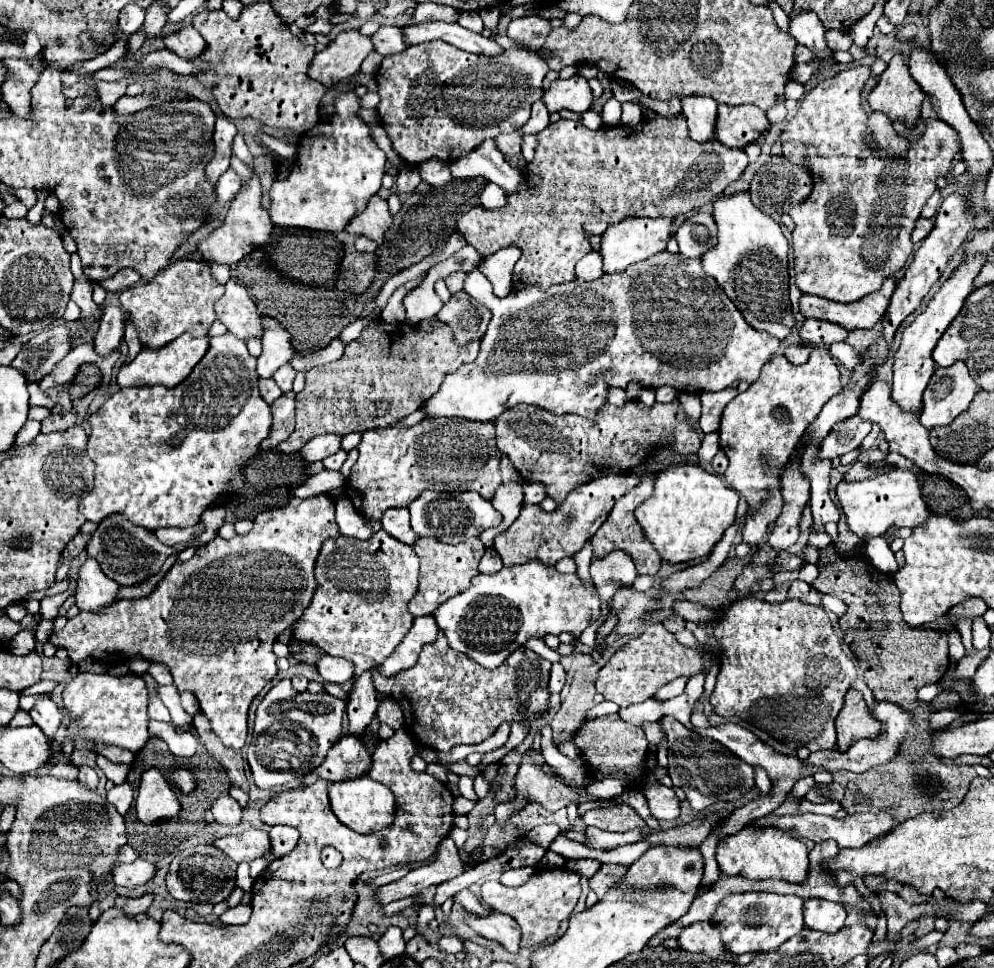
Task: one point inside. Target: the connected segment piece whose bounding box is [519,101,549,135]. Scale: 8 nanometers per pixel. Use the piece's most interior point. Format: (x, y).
(539, 120)

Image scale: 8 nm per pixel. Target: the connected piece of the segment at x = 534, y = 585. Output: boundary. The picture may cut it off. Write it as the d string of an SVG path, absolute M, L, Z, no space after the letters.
M531 561L517 567L503 567L499 573L479 573L471 587L451 597L437 609L437 627L445 633L453 651L469 655L485 669L499 667L527 639L559 635L563 631L579 635L599 619L599 595L589 593L577 575L563 575L555 567Z

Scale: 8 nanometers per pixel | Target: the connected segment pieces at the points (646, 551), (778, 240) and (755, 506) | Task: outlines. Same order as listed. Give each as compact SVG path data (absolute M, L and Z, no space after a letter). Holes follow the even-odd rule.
M643 475L641 485L637 485L633 491L629 491L629 495L621 497L621 499L615 503L615 507L613 507L609 519L599 527L599 531L597 531L597 533L593 535L593 539L591 539L593 557L595 557L595 559L601 559L601 557L609 555L611 551L619 549L619 551L625 551L627 555L633 557L639 575L655 575L655 573L659 571L659 567L661 567L661 557L657 557L657 551L653 551L653 547L649 547L649 541L643 537L643 533L641 533L641 529L639 529L641 525L637 523L637 519L635 519L635 515L633 515L633 511L635 511L645 499L649 499L651 493L653 493L653 475Z
M749 193L733 195L733 197L721 197L715 201L713 217L719 227L719 243L713 251L705 253L703 257L703 269L715 277L715 281L723 287L725 295L737 305L737 309L743 313L745 321L757 329L765 331L771 337L777 337L779 341L791 335L791 329L795 327L795 317L791 311L789 301L789 273L787 273L787 255L789 255L789 243L781 231L781 227L765 213L761 213L753 203Z
M817 347L803 365L793 365L783 355L771 359L765 363L759 379L723 409L719 445L729 459L725 481L747 501L749 519L743 525L743 541L747 541L751 549L761 547L763 537L781 513L783 498L779 477L797 445L797 439L801 439L809 423L819 415L823 405L841 391L841 387L839 369L829 351ZM775 407L787 409L785 421L775 419Z

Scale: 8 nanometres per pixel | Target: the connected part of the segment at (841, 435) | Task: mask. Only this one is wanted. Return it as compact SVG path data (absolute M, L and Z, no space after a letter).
M859 415L847 417L841 423L833 427L833 431L821 441L821 457L835 459L839 455L845 455L847 451L853 451L861 445L863 437L871 431L871 425L861 419Z

